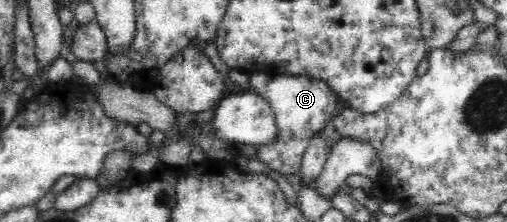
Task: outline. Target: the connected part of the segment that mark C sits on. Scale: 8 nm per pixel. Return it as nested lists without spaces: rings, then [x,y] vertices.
[[[255,72],[249,74],[247,78],[249,78],[249,89],[252,87],[255,93],[269,102],[277,126],[275,140],[271,141],[271,144],[254,146],[253,159],[258,159],[270,169],[283,175],[297,175],[311,137],[329,125],[331,117],[335,117],[341,111],[342,105],[334,99],[333,90],[318,77]]]

